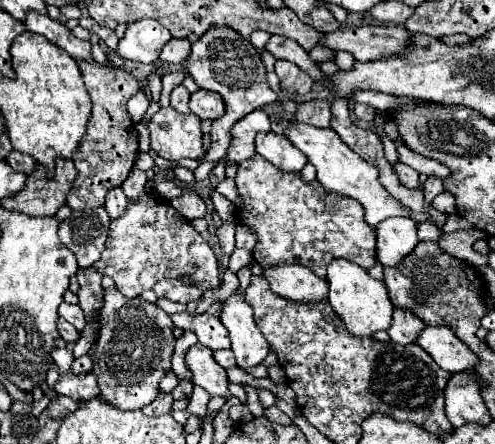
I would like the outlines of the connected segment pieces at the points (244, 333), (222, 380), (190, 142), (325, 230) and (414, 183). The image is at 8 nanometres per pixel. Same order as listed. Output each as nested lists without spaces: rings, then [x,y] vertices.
[[[238,290],[224,302],[220,320],[230,332],[230,350],[236,356],[236,364],[242,370],[262,364],[270,346],[254,322],[252,308],[244,302],[244,296]]]
[[[194,344],[186,352],[186,366],[192,372],[192,384],[204,388],[210,396],[220,396],[226,400],[232,398],[232,394],[228,390],[226,370],[216,364],[210,348],[206,348],[202,344]]]
[[[160,108],[148,124],[150,148],[166,160],[192,158],[202,162],[206,156],[202,144],[200,120],[190,116],[180,116],[174,108]]]
[[[260,154],[238,166],[236,186],[242,196],[242,206],[238,206],[238,218],[240,222],[250,224],[258,234],[258,244],[254,246],[252,254],[262,268],[300,264],[310,268],[318,278],[324,280],[326,268],[334,258],[346,258],[364,270],[370,270],[376,264],[376,234],[366,224],[362,206],[356,200],[346,200],[344,196],[330,196],[328,192],[322,192],[322,186],[318,186],[316,182],[302,182],[298,174],[282,172]]]
[[[396,162],[392,168],[394,168],[394,172],[398,174],[398,180],[400,180],[406,188],[410,188],[410,190],[416,190],[416,188],[418,188],[418,172],[416,172],[414,168],[410,168],[410,166],[402,164],[402,162]]]

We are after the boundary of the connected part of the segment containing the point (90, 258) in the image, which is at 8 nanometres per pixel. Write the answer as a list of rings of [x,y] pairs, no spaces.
[[[104,208],[96,210],[74,210],[68,220],[58,228],[58,236],[66,248],[70,248],[80,268],[92,266],[100,260],[108,238],[110,218]]]

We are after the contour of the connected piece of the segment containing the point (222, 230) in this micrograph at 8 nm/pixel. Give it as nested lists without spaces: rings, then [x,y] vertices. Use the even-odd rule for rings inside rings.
[[[222,224],[218,230],[216,230],[216,236],[220,240],[220,246],[222,246],[222,252],[226,254],[232,254],[232,250],[236,248],[234,246],[234,224]]]

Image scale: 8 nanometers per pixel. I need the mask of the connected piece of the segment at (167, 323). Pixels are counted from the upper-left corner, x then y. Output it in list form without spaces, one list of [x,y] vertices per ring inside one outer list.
[[[106,290],[98,340],[88,352],[94,360],[92,372],[102,388],[102,398],[124,410],[138,410],[150,404],[158,396],[160,378],[170,368],[176,342],[172,332],[174,324],[160,306],[140,298],[126,298],[118,290]]]

